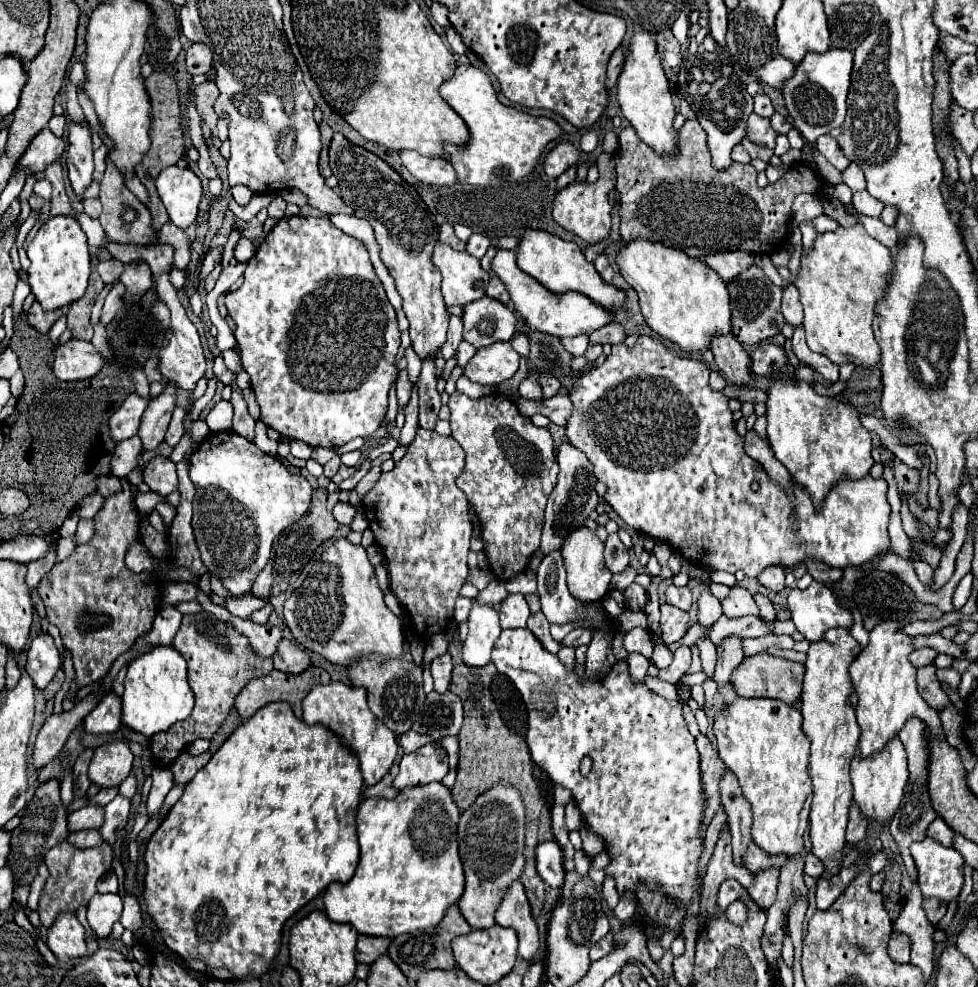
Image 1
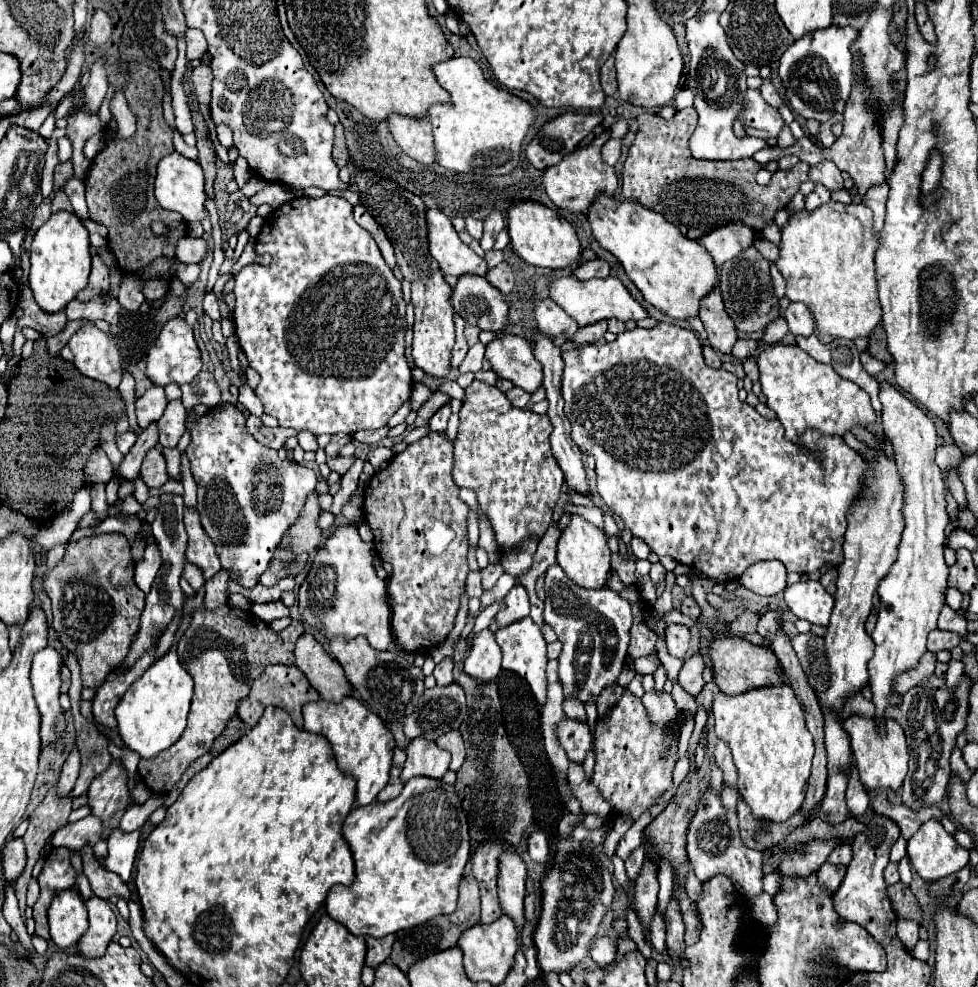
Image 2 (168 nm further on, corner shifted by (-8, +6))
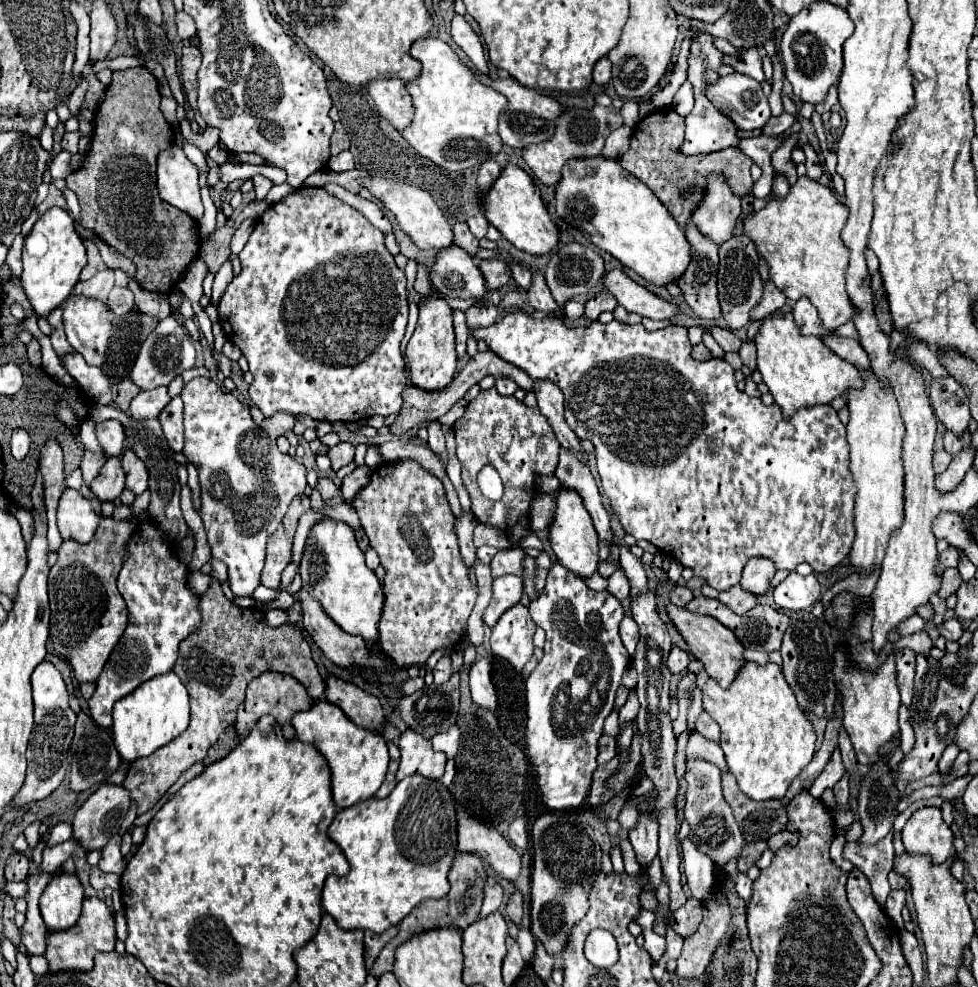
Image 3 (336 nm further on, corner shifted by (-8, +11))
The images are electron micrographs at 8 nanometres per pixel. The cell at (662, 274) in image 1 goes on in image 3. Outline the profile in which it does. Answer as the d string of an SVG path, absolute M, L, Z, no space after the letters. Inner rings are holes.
M593 157L593 159L571 159L563 167L563 177L557 185L555 193L557 201L557 213L563 217L569 225L577 227L579 231L585 231L593 245L599 249L611 253L615 259L619 259L625 267L641 275L645 281L649 281L655 287L667 287L669 283L677 285L679 277L687 271L687 265L691 263L691 245L683 233L683 229L675 223L671 213L667 213L667 207L657 201L657 197L647 189L641 181L637 181L633 175L625 173L619 161L605 159L605 157Z

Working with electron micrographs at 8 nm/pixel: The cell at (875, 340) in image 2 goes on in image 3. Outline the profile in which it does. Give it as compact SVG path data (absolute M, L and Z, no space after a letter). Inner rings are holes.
M879 273L871 275L871 289L873 289L873 307L875 307L875 317L879 321L879 327L885 335L891 335L893 323L891 323L889 305L887 305L887 297L885 297L885 289Z

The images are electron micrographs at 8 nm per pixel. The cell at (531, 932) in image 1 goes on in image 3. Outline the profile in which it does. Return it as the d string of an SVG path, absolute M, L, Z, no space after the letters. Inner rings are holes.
M457 813L457 827L457 849L461 853L477 851L477 855L493 869L499 879L505 879L509 883L517 881L521 873L521 855L499 831L467 817L465 813Z

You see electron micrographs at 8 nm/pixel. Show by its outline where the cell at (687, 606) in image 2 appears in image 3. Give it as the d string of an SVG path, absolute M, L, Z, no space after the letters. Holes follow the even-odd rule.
M700 595L691 600L686 608L691 612L707 613L731 627L731 631L743 641L747 649L755 651L779 651L781 649L781 639L783 633L789 625L789 617L773 607L767 605L755 605L747 615L735 615L731 609L727 609L723 603L717 599L697 599ZM699 603L703 603L698 609Z

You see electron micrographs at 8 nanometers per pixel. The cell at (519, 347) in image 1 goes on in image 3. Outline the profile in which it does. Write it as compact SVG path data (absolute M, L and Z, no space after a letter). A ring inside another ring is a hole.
M567 302L563 307L564 316L566 318L576 320L583 315L584 308L584 305L578 302Z

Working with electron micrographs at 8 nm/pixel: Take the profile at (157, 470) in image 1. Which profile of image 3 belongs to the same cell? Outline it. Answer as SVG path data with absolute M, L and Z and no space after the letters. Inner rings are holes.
M131 449L123 453L123 471L127 475L125 487L135 495L141 495L147 489L147 465L143 465L143 461L139 461L139 457L131 453Z

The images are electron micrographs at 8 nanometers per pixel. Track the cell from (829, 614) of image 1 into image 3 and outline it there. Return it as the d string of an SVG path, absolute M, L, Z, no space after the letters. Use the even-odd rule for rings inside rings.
M793 571L773 589L773 599L779 609L803 611L813 607L821 599L821 587L815 575L801 577Z

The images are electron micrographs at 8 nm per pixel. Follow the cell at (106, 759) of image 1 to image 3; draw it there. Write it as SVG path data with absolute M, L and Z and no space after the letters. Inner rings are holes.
M99 785L99 789L77 809L73 817L73 837L87 851L103 847L119 833L129 805L131 797L123 785Z

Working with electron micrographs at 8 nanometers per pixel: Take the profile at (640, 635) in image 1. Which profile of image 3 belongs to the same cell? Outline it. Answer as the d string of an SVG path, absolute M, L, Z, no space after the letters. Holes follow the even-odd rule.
M623 619L621 621L621 641L625 645L625 649L629 651L629 655L635 655L635 649L637 649L637 643L639 643L639 627L633 619Z

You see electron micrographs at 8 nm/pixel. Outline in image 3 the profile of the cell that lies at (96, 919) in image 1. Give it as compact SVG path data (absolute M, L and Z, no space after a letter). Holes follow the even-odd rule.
M87 897L83 901L83 913L73 929L67 931L49 931L47 935L47 951L45 957L49 959L49 971L63 971L63 969L93 969L93 957L99 951L113 951L115 949L115 919L99 897Z

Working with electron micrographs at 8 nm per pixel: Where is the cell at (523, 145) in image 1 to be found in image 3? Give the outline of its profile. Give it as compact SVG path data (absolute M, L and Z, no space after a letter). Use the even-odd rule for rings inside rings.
M437 37L415 41L411 55L421 61L423 71L417 81L407 85L415 105L411 127L401 131L407 143L435 165L453 171L475 167L499 155L503 141L497 133L497 127L499 117L507 111L507 97L489 85L483 85L471 67L467 67L461 57Z

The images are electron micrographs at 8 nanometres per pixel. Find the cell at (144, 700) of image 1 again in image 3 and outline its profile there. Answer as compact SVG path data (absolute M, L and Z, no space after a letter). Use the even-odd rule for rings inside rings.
M175 671L153 677L139 685L135 691L119 699L113 707L113 741L125 761L151 755L155 749L167 745L181 735L189 725L189 695L187 687L179 681Z

